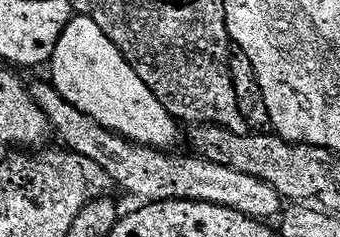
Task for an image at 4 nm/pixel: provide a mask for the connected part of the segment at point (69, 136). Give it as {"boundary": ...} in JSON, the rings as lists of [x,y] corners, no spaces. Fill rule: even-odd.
{"boundary":[[[43,79],[36,85],[32,84],[30,91],[31,100],[49,119],[54,136],[59,136],[70,152],[85,155],[85,159],[93,159],[93,163],[97,163],[97,167],[101,167],[101,171],[105,171],[105,175],[109,175],[118,188],[120,185],[129,196],[140,197],[140,202],[200,201],[229,207],[256,219],[278,218],[284,208],[284,198],[279,196],[277,190],[253,175],[233,171],[233,167],[221,167],[221,163],[206,161],[198,155],[174,157],[174,152],[152,149],[150,145],[136,145],[120,133],[101,127],[89,119],[89,115],[77,111],[73,103],[69,103],[55,90],[50,80]]]}

